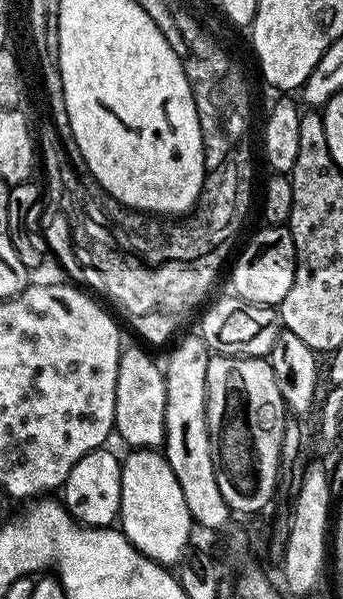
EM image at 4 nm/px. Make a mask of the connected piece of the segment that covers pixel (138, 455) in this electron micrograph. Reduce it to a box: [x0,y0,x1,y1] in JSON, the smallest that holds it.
[119,448,194,567]

